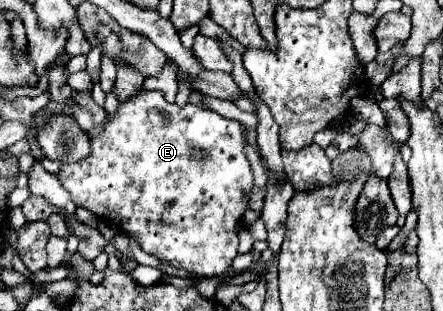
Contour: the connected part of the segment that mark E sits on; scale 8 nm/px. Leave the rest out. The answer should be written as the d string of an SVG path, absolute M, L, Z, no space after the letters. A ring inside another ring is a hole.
M141 90L135 98L119 104L117 114L109 116L105 130L99 136L91 138L91 156L87 156L87 160L81 160L79 164L63 164L57 176L77 206L91 210L95 216L101 216L109 224L115 224L115 228L121 228L125 234L137 238L141 248L147 254L153 254L159 260L169 262L173 268L183 268L183 270L191 272L195 278L223 276L231 268L233 258L237 256L239 238L237 238L235 226L239 224L243 212L247 210L247 192L251 192L251 184L253 184L253 172L251 172L251 166L247 164L247 156L243 156L243 136L241 136L241 124L237 120L223 118L217 112L205 110L195 104L187 104L187 106L169 104L169 102L165 102L161 92Z

